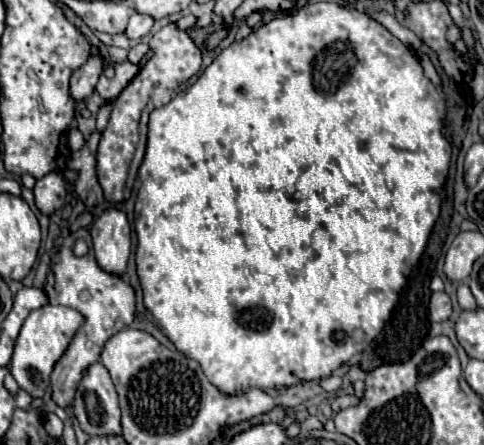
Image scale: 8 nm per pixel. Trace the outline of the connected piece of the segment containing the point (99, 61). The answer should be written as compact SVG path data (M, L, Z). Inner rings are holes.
M89 54L87 62L71 76L71 96L75 100L85 100L95 90L95 84L105 68L103 54Z

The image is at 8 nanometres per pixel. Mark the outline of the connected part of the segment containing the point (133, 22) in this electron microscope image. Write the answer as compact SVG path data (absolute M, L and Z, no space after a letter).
M133 14L129 18L129 24L127 24L127 30L125 30L125 36L131 38L131 40L143 40L149 36L151 28L153 28L155 20L151 16L145 16L145 14Z

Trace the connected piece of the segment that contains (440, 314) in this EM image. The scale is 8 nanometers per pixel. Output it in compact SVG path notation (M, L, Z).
M433 292L431 294L429 314L431 314L431 320L435 320L435 322L449 320L449 316L451 316L451 300L449 300L449 296L445 292Z

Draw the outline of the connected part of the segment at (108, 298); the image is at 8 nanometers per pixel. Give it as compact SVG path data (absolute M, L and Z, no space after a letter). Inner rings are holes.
M77 230L75 234L67 238L57 238L55 244L59 244L59 252L51 256L51 270L47 274L45 282L45 294L51 304L63 304L69 308L79 310L85 316L85 324L79 328L75 334L73 342L69 344L67 352L61 356L61 360L55 364L55 370L51 374L51 398L57 406L67 408L71 406L75 398L75 390L79 382L83 380L85 370L99 360L99 354L113 334L119 330L127 328L133 322L135 316L135 294L133 288L121 280L119 276L111 276L105 270L101 270L93 258L93 248L91 248L91 236L89 232ZM77 240L85 240L89 246L89 252L85 256L75 256L73 246Z

